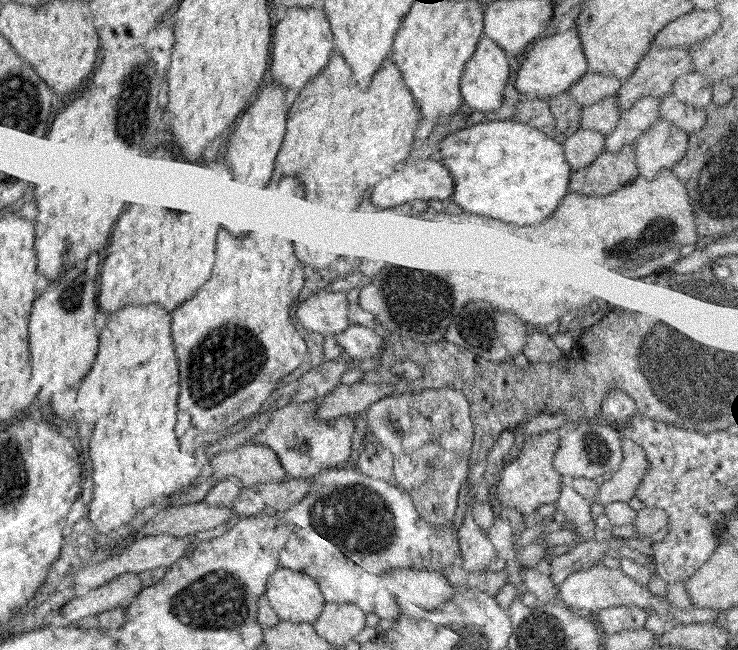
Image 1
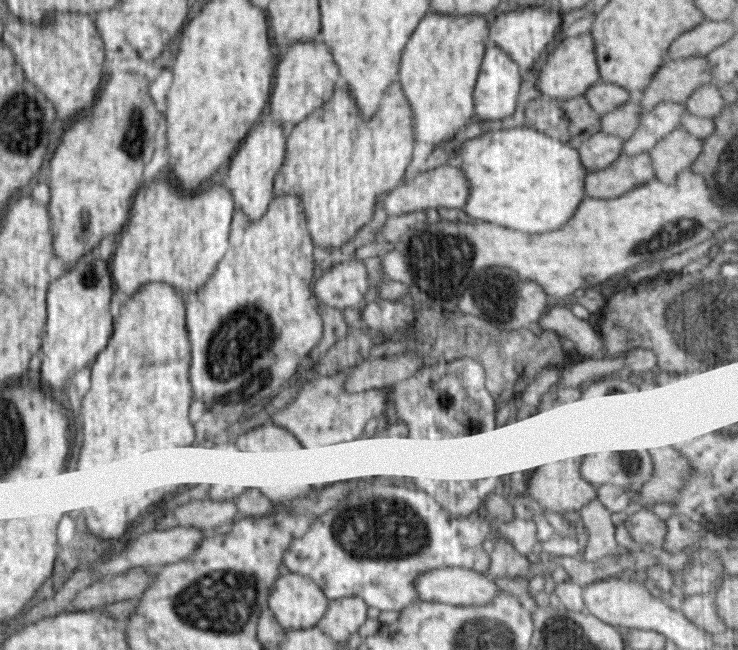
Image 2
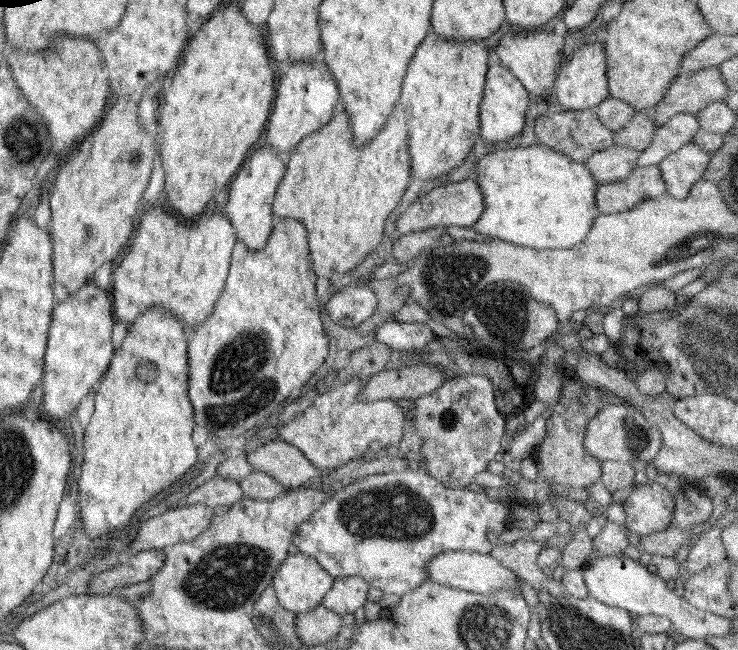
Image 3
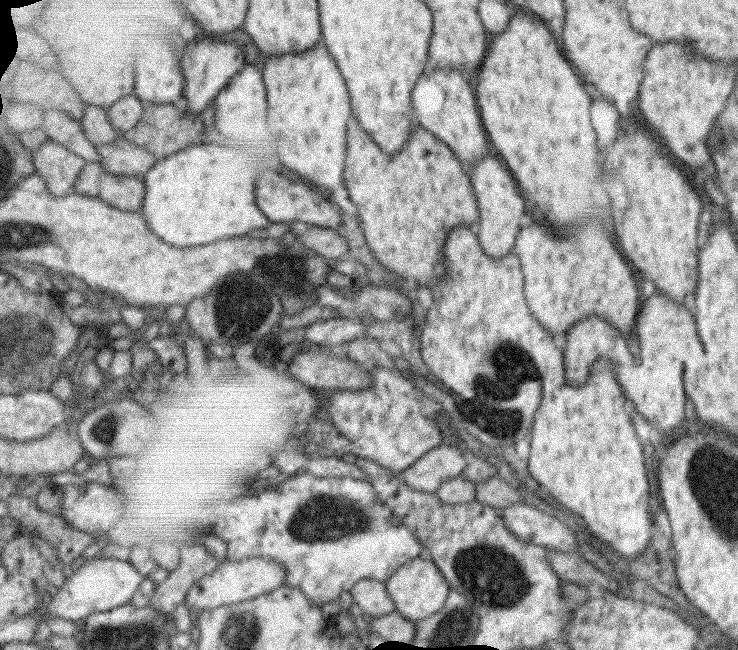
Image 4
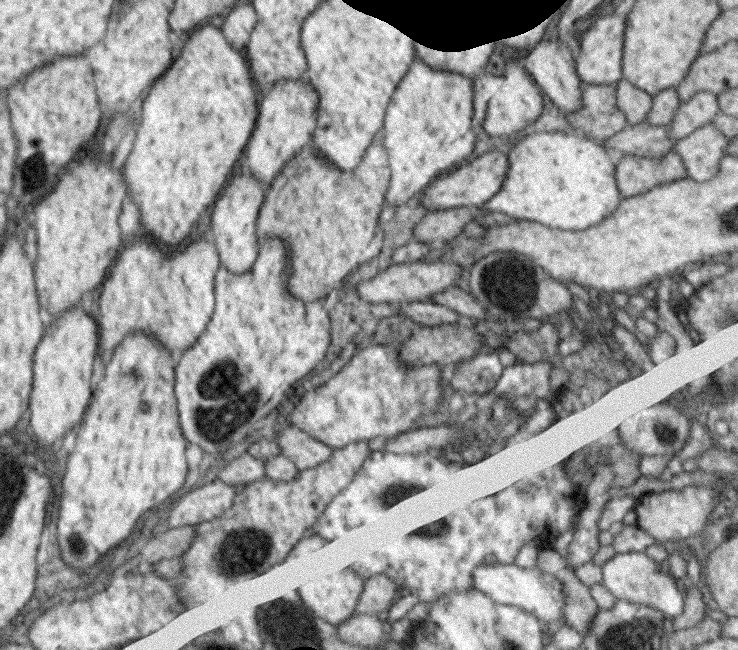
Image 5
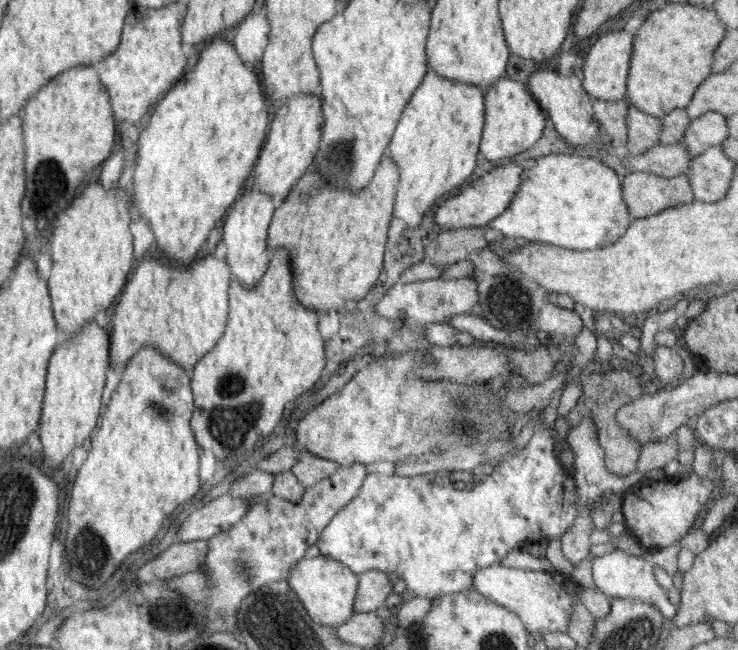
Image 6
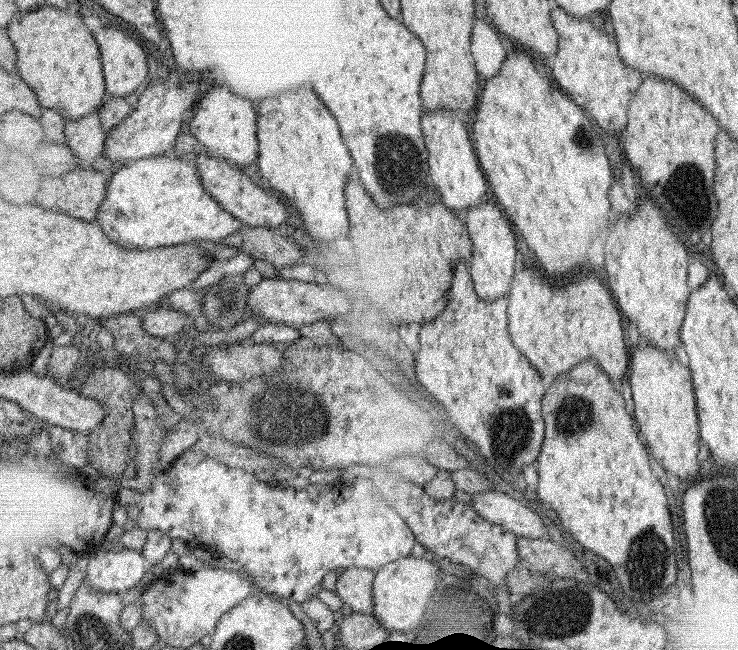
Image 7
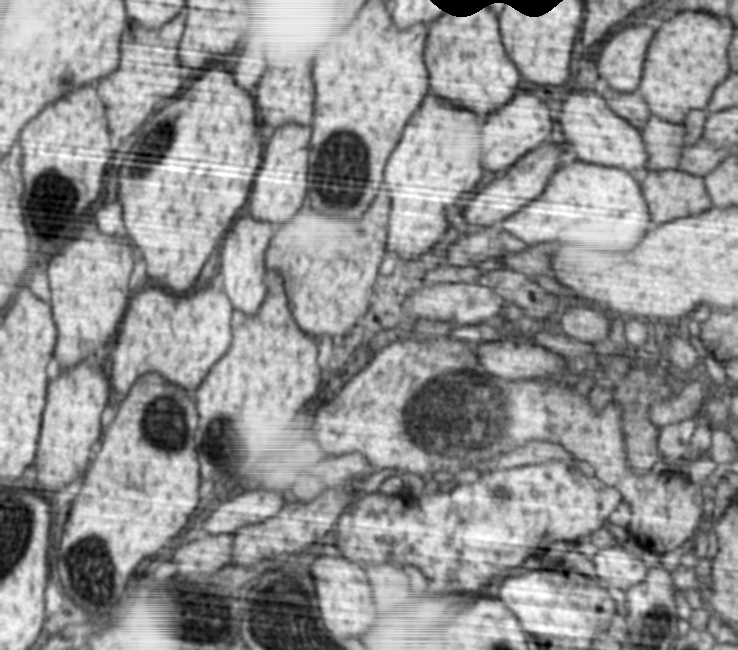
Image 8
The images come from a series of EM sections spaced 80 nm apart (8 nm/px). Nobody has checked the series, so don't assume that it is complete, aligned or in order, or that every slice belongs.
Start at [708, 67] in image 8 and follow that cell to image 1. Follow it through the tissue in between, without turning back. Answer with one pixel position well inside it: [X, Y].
[618, 25]

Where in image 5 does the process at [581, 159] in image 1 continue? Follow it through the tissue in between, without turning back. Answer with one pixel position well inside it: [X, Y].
[645, 141]

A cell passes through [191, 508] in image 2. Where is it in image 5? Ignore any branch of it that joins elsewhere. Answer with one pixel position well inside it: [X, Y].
[246, 468]

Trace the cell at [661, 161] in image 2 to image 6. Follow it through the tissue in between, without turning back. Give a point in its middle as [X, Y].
[711, 175]

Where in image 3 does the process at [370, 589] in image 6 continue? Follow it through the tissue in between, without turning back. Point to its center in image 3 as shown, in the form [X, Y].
[350, 594]

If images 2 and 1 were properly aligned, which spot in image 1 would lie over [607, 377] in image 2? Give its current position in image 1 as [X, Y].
[593, 420]

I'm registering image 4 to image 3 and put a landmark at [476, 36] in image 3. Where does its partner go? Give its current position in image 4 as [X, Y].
[273, 32]

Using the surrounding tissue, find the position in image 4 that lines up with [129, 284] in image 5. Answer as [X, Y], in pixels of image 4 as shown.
[606, 283]

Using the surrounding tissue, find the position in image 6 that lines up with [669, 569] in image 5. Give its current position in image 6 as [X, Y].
[657, 570]

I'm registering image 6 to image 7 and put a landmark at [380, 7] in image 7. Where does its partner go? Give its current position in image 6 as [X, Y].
[357, 7]

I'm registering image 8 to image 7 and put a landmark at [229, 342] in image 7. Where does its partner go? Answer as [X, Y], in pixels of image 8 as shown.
[508, 342]

